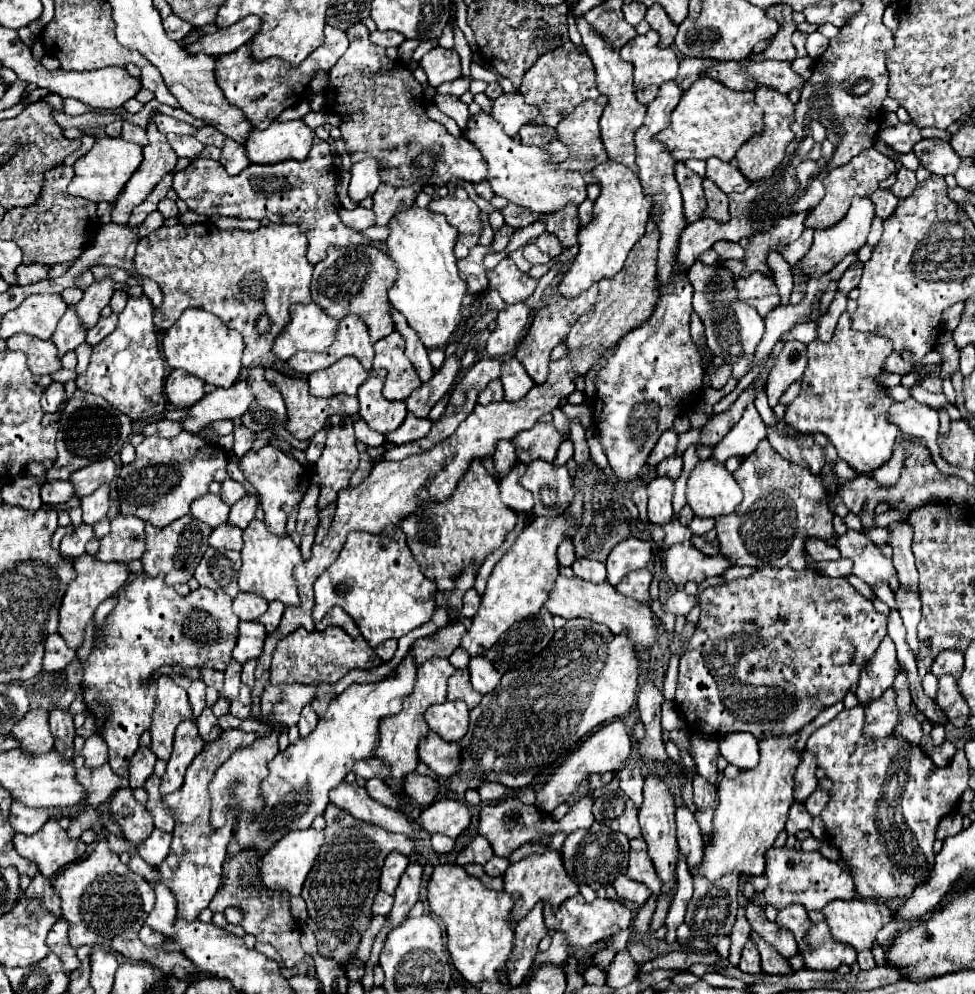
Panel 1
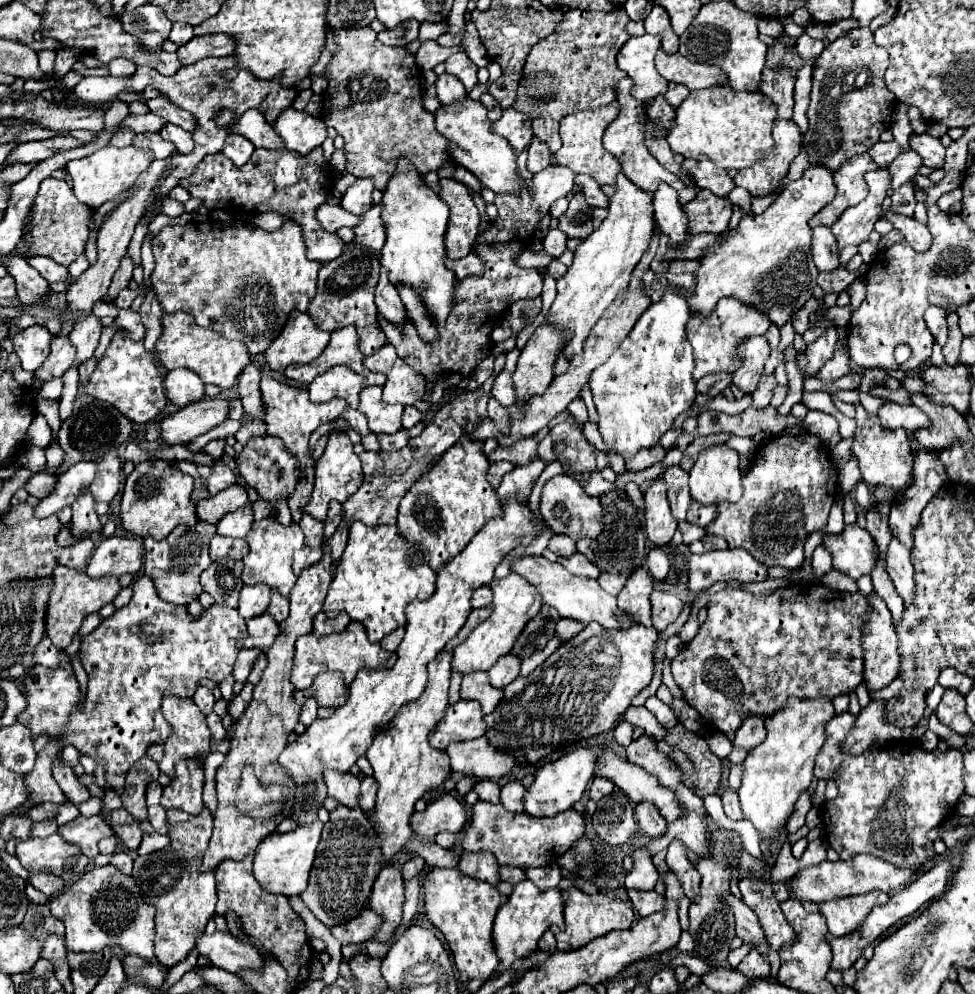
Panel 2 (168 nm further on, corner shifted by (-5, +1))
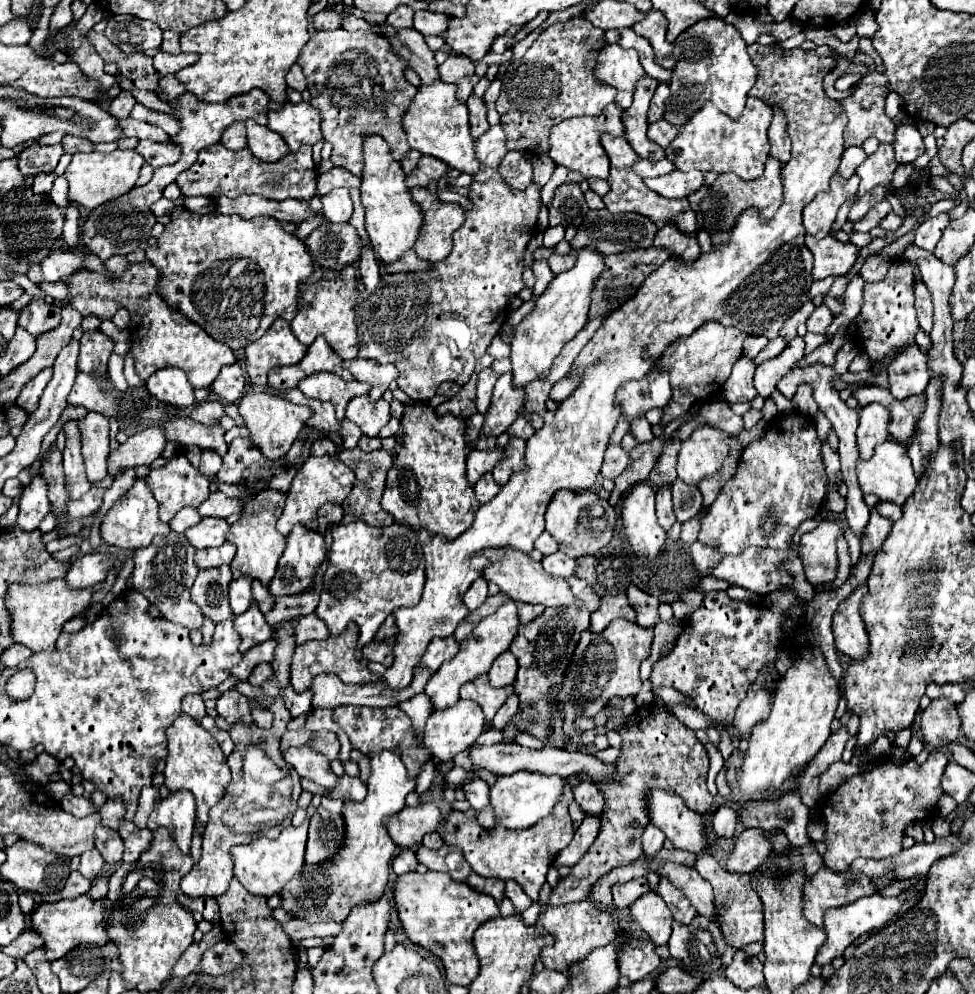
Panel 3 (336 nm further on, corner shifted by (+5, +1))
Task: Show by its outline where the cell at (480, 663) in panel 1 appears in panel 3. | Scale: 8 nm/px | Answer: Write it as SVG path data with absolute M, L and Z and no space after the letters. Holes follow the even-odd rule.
M507 650L493 662L489 670L489 680L495 688L501 688L513 684L515 676L517 676L517 658Z

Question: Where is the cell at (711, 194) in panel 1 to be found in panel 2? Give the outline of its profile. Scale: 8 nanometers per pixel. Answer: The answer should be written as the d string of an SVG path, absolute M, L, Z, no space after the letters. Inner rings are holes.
M699 190L695 200L687 202L685 208L689 216L691 234L725 232L733 212L733 204L727 198L715 196L711 190Z

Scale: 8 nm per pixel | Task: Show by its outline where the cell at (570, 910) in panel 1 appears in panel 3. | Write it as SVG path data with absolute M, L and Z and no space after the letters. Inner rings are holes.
M587 900L573 902L573 904L565 904L565 906L547 906L539 914L537 926L543 928L543 930L547 930L555 938L553 948L543 948L541 962L545 964L545 968L557 970L557 972L565 972L569 968L569 964L581 962L593 948L607 946L617 936L615 922L613 922L611 914L605 912L605 910L595 908Z

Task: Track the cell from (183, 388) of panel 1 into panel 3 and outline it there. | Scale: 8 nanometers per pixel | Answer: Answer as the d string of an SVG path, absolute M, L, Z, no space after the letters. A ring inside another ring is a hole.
M161 368L155 374L151 374L145 382L145 388L151 396L155 396L161 402L173 404L177 408L187 408L195 404L193 386L189 384L187 376L179 368Z

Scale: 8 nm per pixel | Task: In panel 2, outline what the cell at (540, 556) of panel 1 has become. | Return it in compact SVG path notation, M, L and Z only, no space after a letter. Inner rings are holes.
M511 572L505 578L493 578L491 580L493 590L493 612L491 616L481 622L463 644L459 644L453 652L453 670L459 670L463 674L475 672L475 670L487 670L491 668L499 656L505 656L511 650L511 644L515 642L515 636L523 630L523 624L531 620L543 606L543 598L537 592L533 584L529 584L521 574Z

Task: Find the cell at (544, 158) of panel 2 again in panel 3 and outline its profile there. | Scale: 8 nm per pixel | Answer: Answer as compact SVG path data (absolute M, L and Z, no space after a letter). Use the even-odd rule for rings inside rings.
M507 152L507 156L499 164L499 174L503 180L517 190L525 190L531 184L531 156L525 156L525 152Z

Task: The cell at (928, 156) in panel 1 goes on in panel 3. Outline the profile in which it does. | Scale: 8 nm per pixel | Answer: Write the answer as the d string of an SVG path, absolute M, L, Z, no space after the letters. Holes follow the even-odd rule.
M901 124L895 132L895 158L899 164L909 164L923 154L923 136L915 124Z

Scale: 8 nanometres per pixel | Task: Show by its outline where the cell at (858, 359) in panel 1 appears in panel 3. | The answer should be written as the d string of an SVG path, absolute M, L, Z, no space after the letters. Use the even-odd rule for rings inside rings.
M885 440L875 448L875 454L871 460L859 460L857 462L857 474L859 474L859 484L865 494L875 494L881 502L889 500L895 504L905 504L907 498L911 498L917 478L911 466L911 460L907 456L907 446L901 442Z

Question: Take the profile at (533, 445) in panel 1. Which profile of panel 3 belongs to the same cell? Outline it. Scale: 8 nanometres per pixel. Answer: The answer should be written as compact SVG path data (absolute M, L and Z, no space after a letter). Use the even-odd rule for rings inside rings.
M501 448L495 450L471 450L467 456L467 482L475 486L475 482L491 472L491 468L501 460Z

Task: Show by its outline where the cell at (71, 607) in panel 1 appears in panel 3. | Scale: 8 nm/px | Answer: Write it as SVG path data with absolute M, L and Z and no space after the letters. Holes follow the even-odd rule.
M63 578L51 580L37 586L27 584L11 584L7 588L5 606L11 614L11 628L13 628L13 642L27 646L33 652L53 652L55 642L63 630L63 624L73 616L81 614L91 602L91 588L73 592L65 584Z

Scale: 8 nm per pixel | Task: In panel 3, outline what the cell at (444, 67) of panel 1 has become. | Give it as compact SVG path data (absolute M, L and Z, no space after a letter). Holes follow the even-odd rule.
M451 56L439 66L439 76L443 82L457 84L457 100L467 102L473 94L473 86L479 82L475 74L475 64L465 56Z

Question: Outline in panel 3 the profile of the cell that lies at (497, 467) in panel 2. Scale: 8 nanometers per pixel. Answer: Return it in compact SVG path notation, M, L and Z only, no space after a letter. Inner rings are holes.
M489 474L483 476L483 478L475 484L475 494L477 494L479 504L487 504L487 502L491 502L491 500L497 496L499 490L501 490L501 486L497 486L497 482L495 482Z

